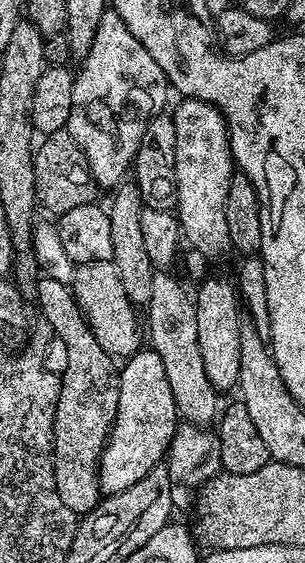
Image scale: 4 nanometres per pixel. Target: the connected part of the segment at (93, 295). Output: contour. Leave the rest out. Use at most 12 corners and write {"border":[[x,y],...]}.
{"border":[[112,261],[78,263],[73,295],[108,355],[143,347]]}

